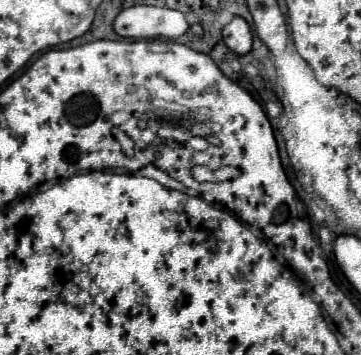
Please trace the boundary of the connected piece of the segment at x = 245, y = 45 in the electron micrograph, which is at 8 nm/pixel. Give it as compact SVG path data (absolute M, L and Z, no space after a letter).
M236 16L230 24L226 24L222 28L222 38L224 44L236 54L248 54L252 48L252 32L244 18Z

